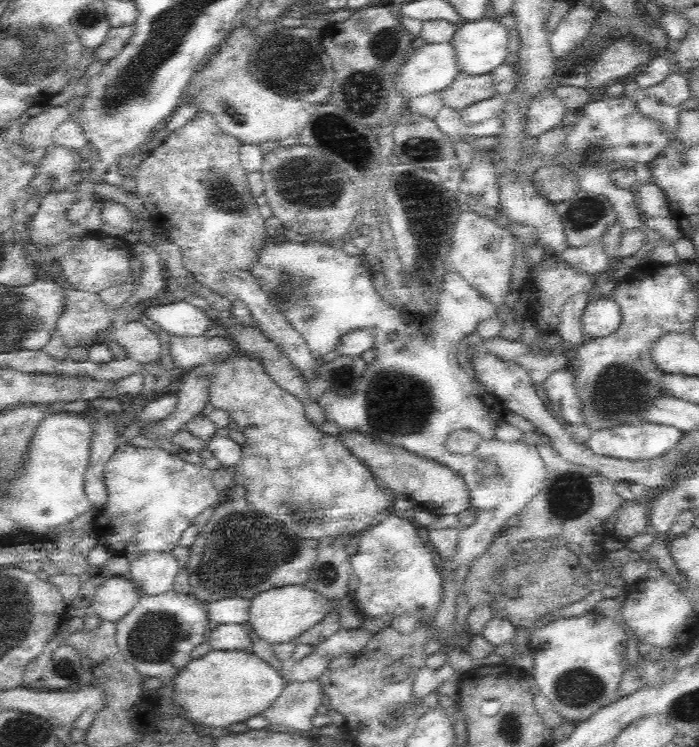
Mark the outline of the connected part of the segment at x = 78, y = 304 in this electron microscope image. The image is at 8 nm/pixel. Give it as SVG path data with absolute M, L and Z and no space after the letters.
M70 286L66 290L66 296L68 296L66 308L56 328L60 340L68 348L94 346L98 332L112 326L112 320L116 318L122 306L112 308L100 300L100 294L82 292Z

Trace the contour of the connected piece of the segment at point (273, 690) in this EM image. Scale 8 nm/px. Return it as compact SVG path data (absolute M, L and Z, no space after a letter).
M212 650L206 656L192 660L178 672L176 678L172 678L172 702L178 708L176 712L194 724L228 728L232 724L244 724L252 716L268 710L282 694L286 682L286 672L272 668L266 660L254 654Z

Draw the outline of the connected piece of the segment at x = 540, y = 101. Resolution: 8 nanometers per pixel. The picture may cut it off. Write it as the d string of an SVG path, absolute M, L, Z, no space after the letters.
M546 88L530 100L526 112L526 134L528 138L540 138L542 134L558 128L564 114L568 114L568 106L554 94L552 88Z

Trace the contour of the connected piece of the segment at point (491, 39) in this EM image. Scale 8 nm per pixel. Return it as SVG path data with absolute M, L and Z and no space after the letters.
M484 18L480 22L462 22L450 40L458 72L464 72L468 76L488 76L490 72L494 72L494 68L504 64L508 56L508 40L508 30L496 18Z

